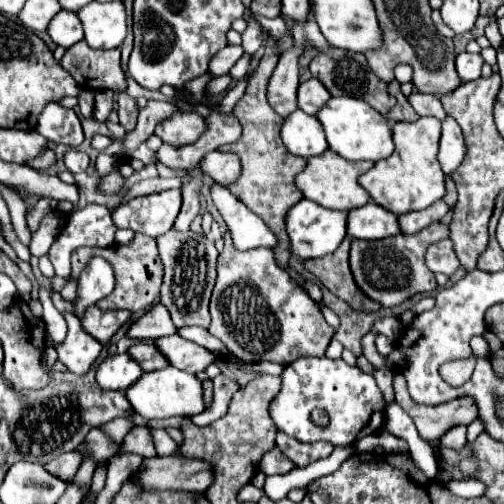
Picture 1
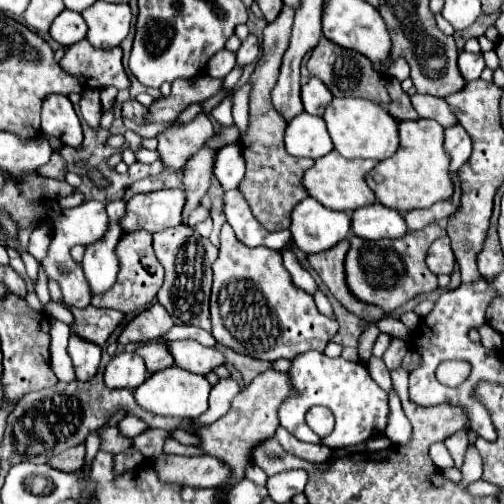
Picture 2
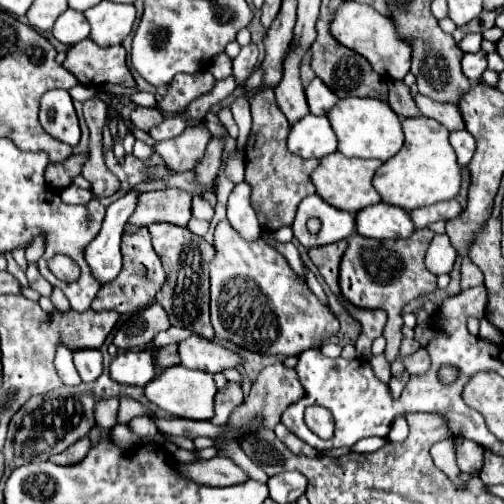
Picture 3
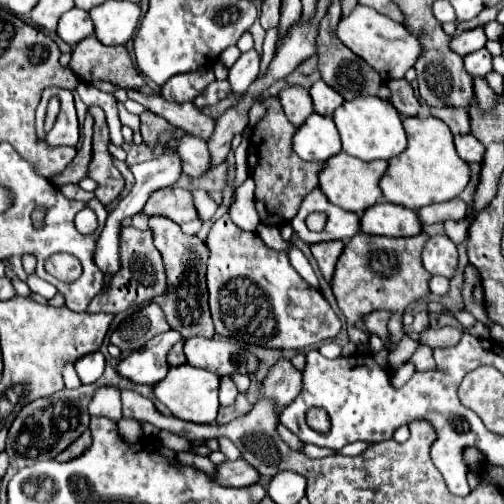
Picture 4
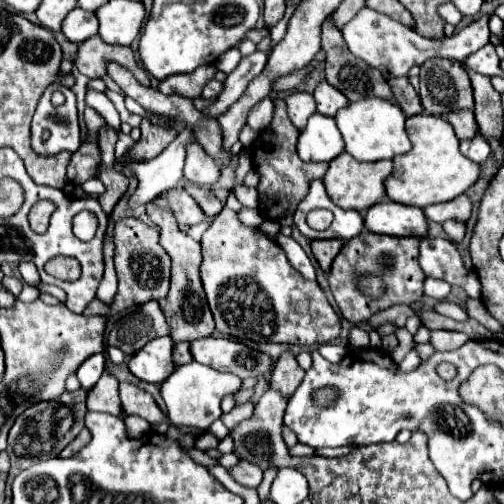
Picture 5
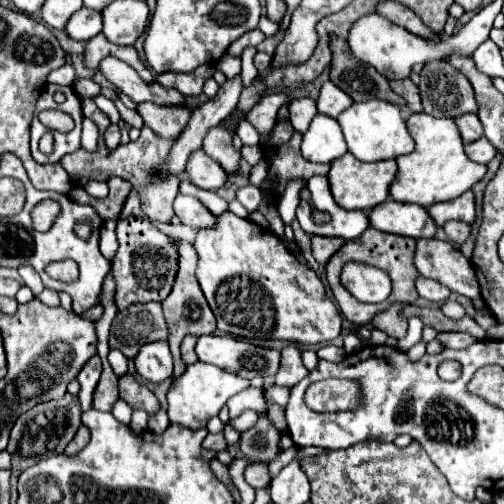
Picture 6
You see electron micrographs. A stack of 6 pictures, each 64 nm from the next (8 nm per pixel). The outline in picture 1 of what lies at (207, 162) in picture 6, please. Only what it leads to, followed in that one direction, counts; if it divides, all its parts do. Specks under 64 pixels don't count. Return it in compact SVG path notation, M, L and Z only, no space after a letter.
M178 112L176 116L172 116L172 120L166 120L156 126L156 136L164 144L182 148L194 144L206 130L206 118L198 112Z

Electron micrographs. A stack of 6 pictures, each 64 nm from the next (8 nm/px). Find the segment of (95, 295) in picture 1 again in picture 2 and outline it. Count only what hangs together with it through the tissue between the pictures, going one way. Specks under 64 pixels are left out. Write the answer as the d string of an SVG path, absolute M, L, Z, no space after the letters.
M126 200L110 202L106 212L108 212L108 222L110 222L108 232L98 242L86 246L84 260L82 260L84 274L92 288L92 294L100 294L112 288L112 284L116 282L116 274L120 270L114 248L122 236L120 218L126 214Z

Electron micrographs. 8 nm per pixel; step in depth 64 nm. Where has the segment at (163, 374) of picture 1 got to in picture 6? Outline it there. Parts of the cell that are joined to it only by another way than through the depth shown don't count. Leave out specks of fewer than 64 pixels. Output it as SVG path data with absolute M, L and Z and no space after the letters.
M196 362L192 366L186 368L186 372L174 380L170 392L168 392L168 416L170 422L176 424L184 424L188 428L204 428L206 422L212 416L218 416L218 412L222 410L222 406L228 402L230 396L242 392L244 388L248 388L250 382L240 378L238 374L226 372L214 364L206 364L206 362Z

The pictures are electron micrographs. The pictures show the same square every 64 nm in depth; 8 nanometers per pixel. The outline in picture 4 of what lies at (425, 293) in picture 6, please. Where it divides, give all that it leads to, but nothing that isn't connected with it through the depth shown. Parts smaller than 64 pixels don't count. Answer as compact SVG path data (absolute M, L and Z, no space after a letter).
M432 276L432 278L430 278L430 292L432 292L432 294L444 296L444 294L448 292L448 288L450 288L450 284L448 284L448 280L444 280L442 276Z

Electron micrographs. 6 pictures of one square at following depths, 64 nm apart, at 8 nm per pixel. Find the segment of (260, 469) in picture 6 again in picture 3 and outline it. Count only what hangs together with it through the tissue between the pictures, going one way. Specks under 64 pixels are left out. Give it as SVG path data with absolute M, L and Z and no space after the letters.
M216 456L212 460L202 460L194 464L176 464L176 468L184 472L184 476L192 476L192 480L196 480L198 484L208 486L234 486L248 480L248 474L224 456Z

